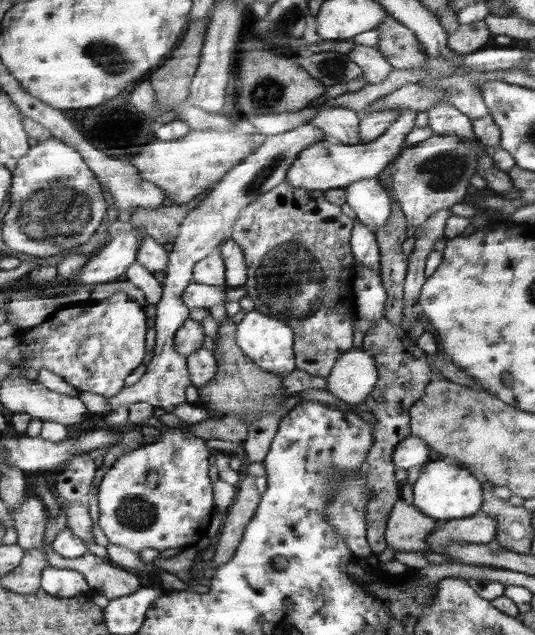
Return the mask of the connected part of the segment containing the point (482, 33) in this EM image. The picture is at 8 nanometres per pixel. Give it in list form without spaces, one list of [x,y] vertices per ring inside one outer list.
[[[481,21],[460,24],[447,34],[447,48],[458,55],[479,50],[490,39],[486,24]]]

